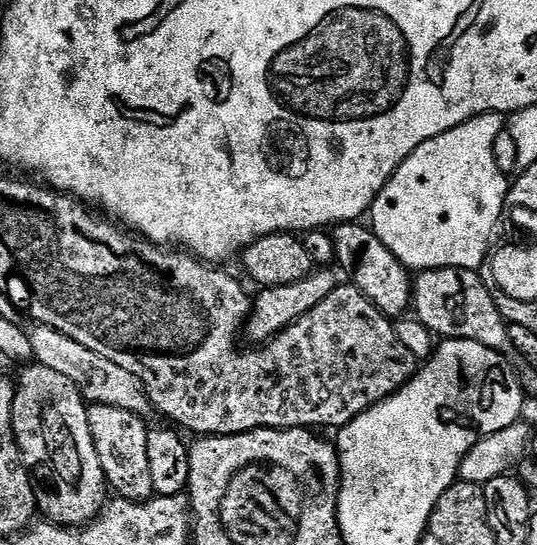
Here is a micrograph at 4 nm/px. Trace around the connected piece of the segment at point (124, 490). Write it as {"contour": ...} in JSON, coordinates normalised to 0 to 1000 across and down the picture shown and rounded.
{"contour":[[[169,743],[162,763],[203,897],[240,921],[268,921],[274,914],[289,912],[283,866],[276,866],[274,776],[264,776],[270,772],[259,761],[214,745]]]}

